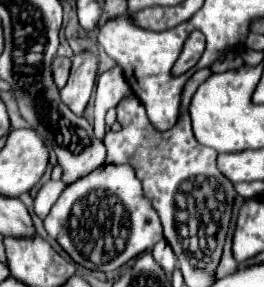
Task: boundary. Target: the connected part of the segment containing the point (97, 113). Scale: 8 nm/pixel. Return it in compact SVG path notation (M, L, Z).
M118 64L98 78L96 108L94 108L94 132L96 132L96 136L100 136L100 140L106 134L104 132L104 116L106 116L106 112L110 108L116 108L120 104L120 100L126 98L128 94L130 94L128 82L126 82L124 72L122 72L122 68Z

